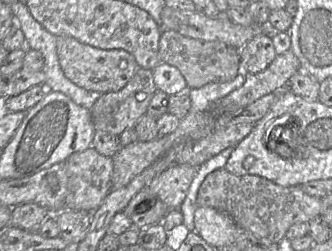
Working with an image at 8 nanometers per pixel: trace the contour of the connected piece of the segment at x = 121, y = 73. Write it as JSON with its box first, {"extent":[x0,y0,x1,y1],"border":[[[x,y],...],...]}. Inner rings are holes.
{"extent":[56,36,138,94],"border":[[[57,36],[56,47],[64,75],[77,86],[89,91],[98,91],[102,94],[119,91],[138,69],[134,56],[123,49],[99,49],[70,36]]]}

